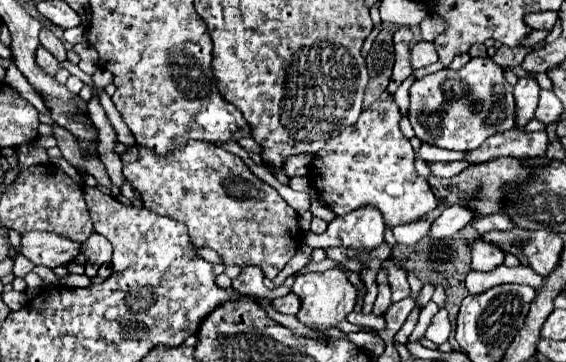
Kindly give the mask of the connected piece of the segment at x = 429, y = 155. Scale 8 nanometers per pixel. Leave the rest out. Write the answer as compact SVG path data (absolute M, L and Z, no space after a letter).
M425 143L421 144L419 148L419 154L424 160L428 162L452 162L461 161L464 158L464 154L462 152L447 150L436 146L431 146Z

